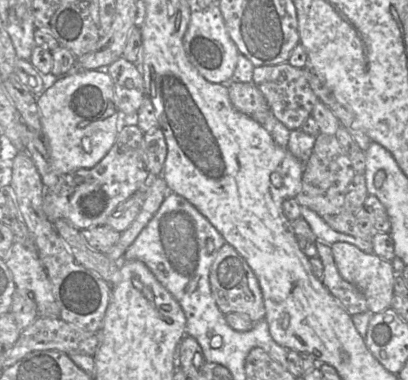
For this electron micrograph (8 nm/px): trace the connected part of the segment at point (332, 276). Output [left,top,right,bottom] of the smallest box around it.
[315,241,368,316]

